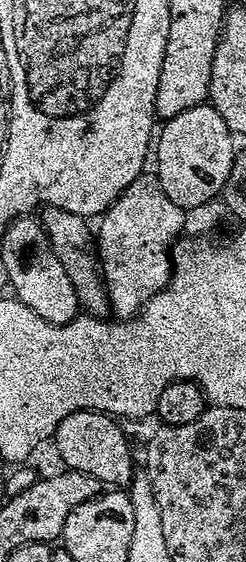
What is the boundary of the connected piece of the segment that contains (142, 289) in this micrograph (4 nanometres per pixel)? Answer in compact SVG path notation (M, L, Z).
M141 174L99 217L99 267L108 290L111 311L117 317L135 317L154 294L167 286L172 277L170 249L185 231L184 216L185 209L166 198L166 190L162 190L155 175Z

